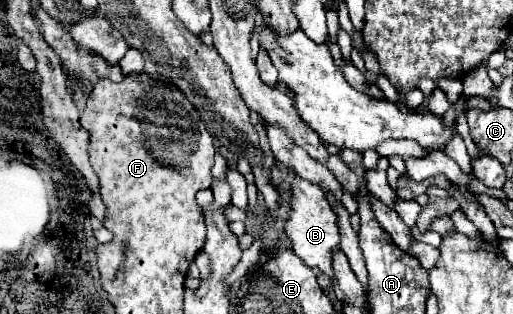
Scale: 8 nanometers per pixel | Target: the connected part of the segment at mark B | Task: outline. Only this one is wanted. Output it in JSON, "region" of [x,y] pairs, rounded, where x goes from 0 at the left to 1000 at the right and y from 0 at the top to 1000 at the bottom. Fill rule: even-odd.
{"region":[[[575,564],[571,576],[571,640],[567,640],[567,678],[563,704],[556,717],[556,742],[571,774],[571,799],[579,818],[595,831],[595,844],[622,857],[641,889],[649,889],[649,799],[665,793],[665,736],[657,685],[649,678],[649,659],[634,634],[634,615],[622,589],[602,583],[587,564]]]}

